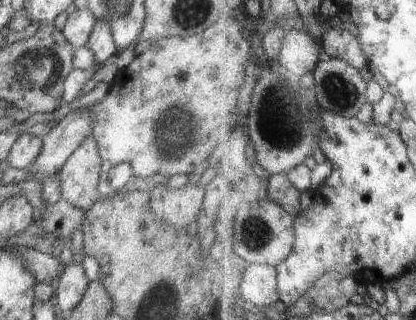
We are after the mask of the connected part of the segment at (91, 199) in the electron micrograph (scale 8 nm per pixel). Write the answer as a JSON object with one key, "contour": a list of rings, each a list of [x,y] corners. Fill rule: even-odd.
{"contour":[[[93,136],[82,140],[59,170],[61,198],[87,213],[102,197],[98,191],[101,158]]]}

